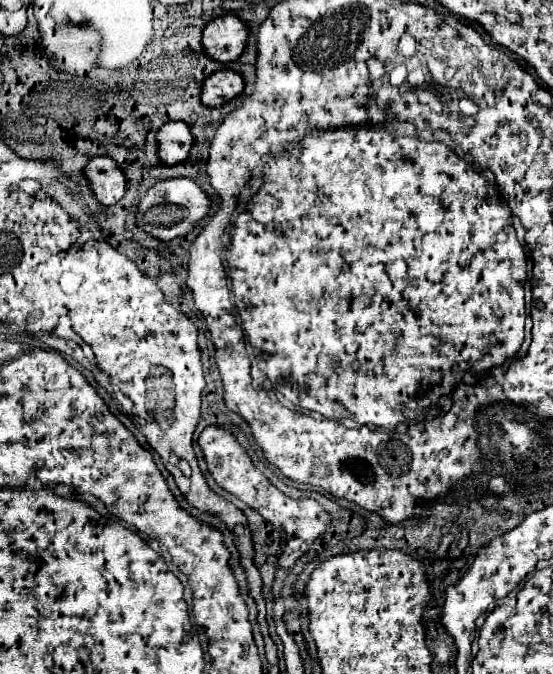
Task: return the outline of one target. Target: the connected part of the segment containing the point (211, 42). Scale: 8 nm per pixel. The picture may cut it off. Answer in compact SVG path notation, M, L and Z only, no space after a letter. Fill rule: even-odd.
M223 15L203 29L201 45L209 59L219 63L231 63L243 53L247 35L249 29L239 17Z

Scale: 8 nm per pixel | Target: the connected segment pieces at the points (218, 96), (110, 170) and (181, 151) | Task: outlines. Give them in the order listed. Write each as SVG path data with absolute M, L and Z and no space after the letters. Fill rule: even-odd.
M231 69L215 71L203 83L201 103L205 103L205 107L219 107L225 101L237 97L243 91L243 87L245 87L245 83L239 73L235 73Z
M93 157L85 165L83 175L101 205L115 205L125 195L125 175L109 157Z
M171 121L157 131L157 145L159 145L159 161L163 165L177 165L189 157L193 137L189 125L183 121Z

